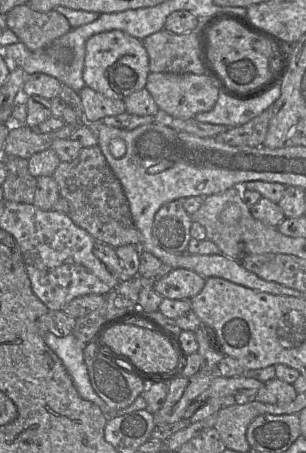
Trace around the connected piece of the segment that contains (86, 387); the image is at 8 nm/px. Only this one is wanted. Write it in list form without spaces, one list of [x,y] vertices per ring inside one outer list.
[[[47,331],[44,341],[48,347],[60,358],[66,371],[71,377],[79,395],[95,405],[108,417],[116,417],[147,408],[147,402],[142,394],[128,407],[112,410],[95,392],[91,384],[87,366],[84,361],[85,344],[80,342],[73,333],[59,337]]]

